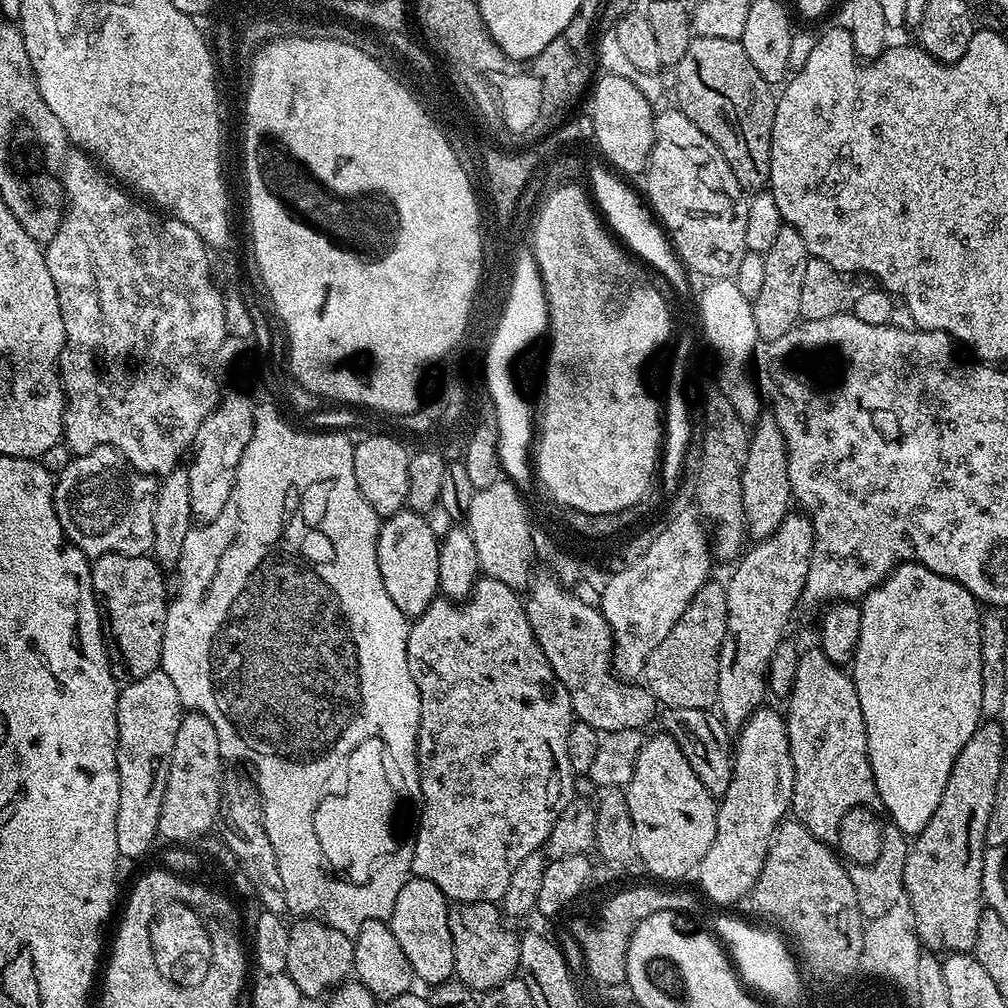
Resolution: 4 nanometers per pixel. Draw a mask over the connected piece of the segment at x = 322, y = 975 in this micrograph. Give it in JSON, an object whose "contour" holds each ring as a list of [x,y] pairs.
{"contour":[[[300,918],[295,923],[288,930],[290,943],[286,949],[284,971],[290,978],[294,978],[294,986],[298,986],[301,997],[323,997],[353,975],[353,937],[342,934],[342,930],[334,930],[334,926],[315,918]]]}

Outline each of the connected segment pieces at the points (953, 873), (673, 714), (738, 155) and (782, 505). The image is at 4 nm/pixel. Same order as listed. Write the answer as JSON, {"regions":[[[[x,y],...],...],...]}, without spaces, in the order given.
{"regions":[[[[982,722],[970,734],[970,742],[962,746],[962,754],[954,758],[946,790],[942,790],[942,802],[938,810],[926,822],[926,826],[911,841],[904,871],[904,894],[913,910],[916,935],[921,943],[932,952],[968,952],[978,938],[978,922],[986,907],[982,894],[982,866],[985,850],[986,826],[994,805],[995,787],[1000,776],[1000,765],[1006,749],[1006,733],[999,723]]],[[[664,708],[662,716],[663,714],[663,731],[674,738],[674,742],[678,742],[678,750],[686,754],[686,762],[690,762],[694,774],[698,774],[698,782],[706,786],[711,796],[724,796],[730,786],[734,755],[734,740],[729,729],[725,728],[724,721],[719,715],[703,708]]],[[[695,35],[674,70],[686,72],[686,64],[696,64],[708,84],[724,86],[724,130],[718,134],[718,150],[730,162],[734,178],[749,193],[767,189],[777,97],[773,85],[754,68],[739,40]]],[[[764,414],[751,429],[746,450],[746,466],[742,466],[742,510],[747,535],[757,541],[774,534],[774,530],[790,514],[788,504],[792,503],[786,438],[775,415]]]]}

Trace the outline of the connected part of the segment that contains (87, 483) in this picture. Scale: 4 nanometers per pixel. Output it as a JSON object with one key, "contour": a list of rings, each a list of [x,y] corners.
{"contour":[[[109,444],[73,455],[70,466],[54,480],[54,510],[62,530],[78,550],[90,558],[117,552],[142,556],[152,551],[154,508],[158,480],[140,472],[116,448]]]}

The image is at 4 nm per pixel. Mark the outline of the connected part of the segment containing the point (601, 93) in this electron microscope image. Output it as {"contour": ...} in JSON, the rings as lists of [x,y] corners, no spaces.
{"contour":[[[600,74],[596,85],[591,85],[592,107],[590,113],[593,118],[593,141],[600,147],[603,159],[617,173],[625,177],[639,177],[648,166],[650,150],[654,146],[654,115],[653,101],[647,100],[626,78],[618,78],[607,74]]]}

